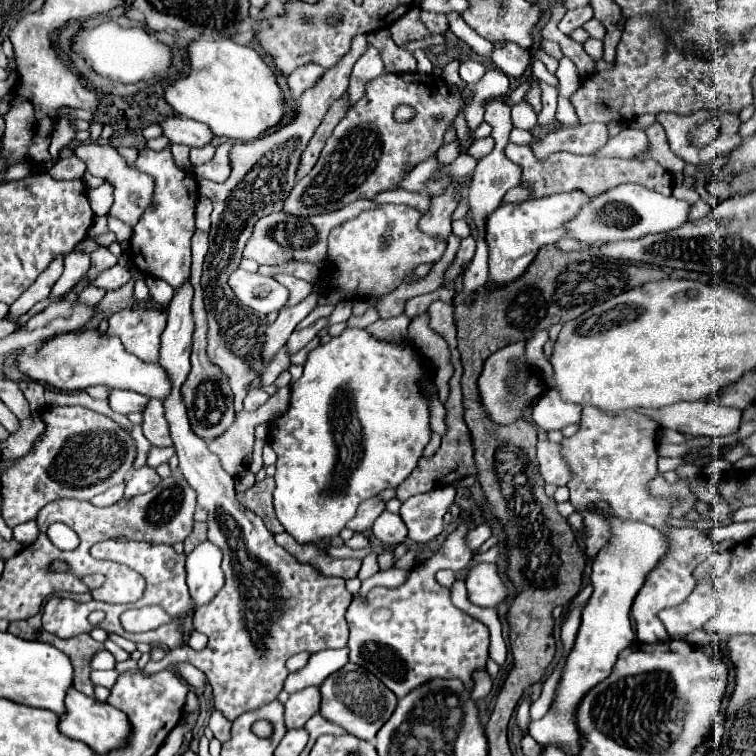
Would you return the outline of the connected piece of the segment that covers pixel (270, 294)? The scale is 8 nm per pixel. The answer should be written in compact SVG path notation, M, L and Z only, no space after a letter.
M236 269L230 275L228 285L244 305L260 313L282 309L290 295L288 289L276 283L272 277L262 277L258 273L248 273L242 269Z

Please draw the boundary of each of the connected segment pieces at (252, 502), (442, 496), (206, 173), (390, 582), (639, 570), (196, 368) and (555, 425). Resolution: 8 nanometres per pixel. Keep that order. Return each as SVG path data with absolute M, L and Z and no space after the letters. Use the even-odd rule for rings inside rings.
M266 477L262 483L254 483L254 487L250 487L244 495L240 495L240 501L246 509L254 511L258 517L264 517L264 525L268 527L268 531L276 535L276 533L282 533L284 527L278 523L274 515L272 491L274 491L274 479Z
M446 485L428 493L420 493L404 501L400 517L408 527L408 537L414 543L428 543L444 529L442 517L454 503L456 487Z
M220 143L208 163L194 167L196 179L210 179L218 183L226 181L226 177L230 177L230 147L234 147L234 143Z
M388 569L388 571L378 571L376 575L372 575L370 579L362 581L362 587L360 587L360 593L354 595L354 597L364 597L374 585L386 585L386 587L396 587L396 585L402 585L404 577L408 577L410 569Z
M614 519L612 531L612 543L602 553L598 553L598 557L592 563L594 593L582 611L582 625L578 631L576 645L568 655L566 669L554 697L554 709L550 709L540 721L530 723L528 727L528 733L542 747L558 743L566 747L570 753L578 753L578 729L574 725L574 707L580 703L578 699L582 699L590 687L594 687L610 675L618 653L626 649L630 643L634 643L636 635L630 627L628 617L630 605L638 589L642 587L646 573L658 563L658 559L664 555L668 547L666 537L646 523Z
M196 231L191 239L192 265L190 282L194 288L192 299L192 315L196 323L194 331L194 349L192 349L192 371L182 385L184 403L190 415L190 425L196 435L202 435L204 439L214 439L220 433L224 433L234 423L234 395L228 387L228 379L222 373L220 367L214 367L210 363L210 357L206 355L206 307L204 307L204 295L201 286L204 259L208 253L208 235L202 231Z
M548 389L544 395L540 395L532 407L532 419L544 431L564 429L570 423L580 423L580 413L582 405L562 401L556 389Z

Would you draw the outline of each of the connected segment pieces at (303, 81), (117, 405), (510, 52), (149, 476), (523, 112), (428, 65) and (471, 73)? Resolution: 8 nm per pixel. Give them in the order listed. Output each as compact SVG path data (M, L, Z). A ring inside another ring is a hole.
M306 65L306 67L298 67L290 77L288 77L288 89L292 99L298 99L302 95L302 91L314 87L314 83L318 83L318 77L324 75L324 67L318 65Z
M112 389L110 397L108 397L108 403L110 403L110 409L114 413L128 415L132 411L142 411L146 407L146 403L148 403L148 397L144 397L140 393L134 393L134 391Z
M494 41L492 47L494 47L492 51L494 65L512 77L522 77L524 69L530 63L530 55L526 57L528 51L522 49L520 45L508 45L504 41Z
M144 465L144 467L140 467L140 469L136 469L136 471L132 473L130 481L126 483L124 497L134 497L134 495L148 493L148 491L152 491L160 481L162 481L160 475L158 475L152 467Z
M525 101L511 107L512 124L516 128L530 131L537 124L537 114Z
M418 49L413 52L417 61L417 67L419 73L432 73L433 65L423 49Z
M464 61L462 65L460 65L460 77L472 87L472 85L476 85L476 81L482 77L486 73L486 67L480 63L480 61Z

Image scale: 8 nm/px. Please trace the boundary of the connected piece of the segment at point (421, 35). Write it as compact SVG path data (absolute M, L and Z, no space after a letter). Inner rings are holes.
M412 7L402 19L398 19L390 27L392 39L398 47L404 47L408 41L418 41L418 39L428 39L432 33L426 29L426 25L420 21L420 9Z

